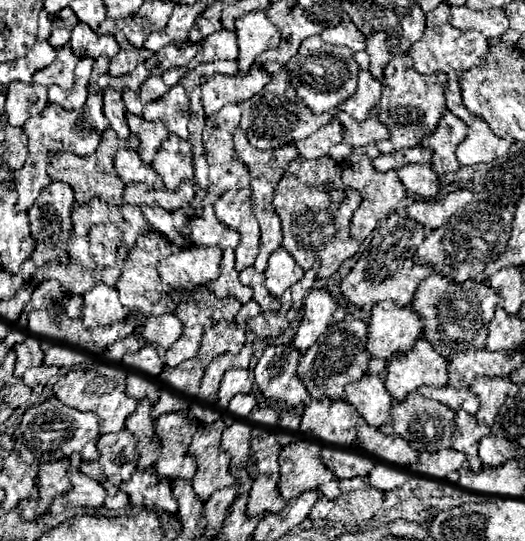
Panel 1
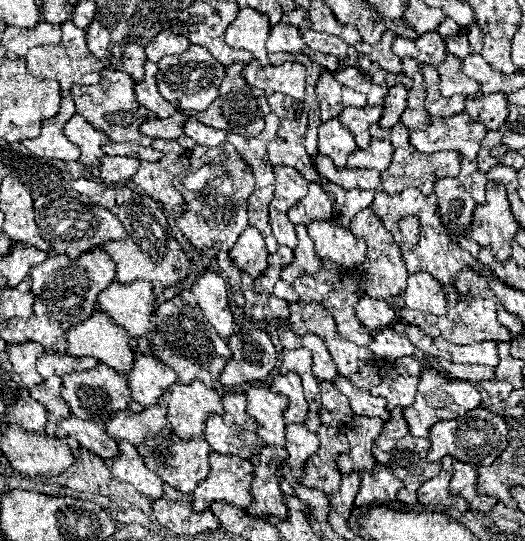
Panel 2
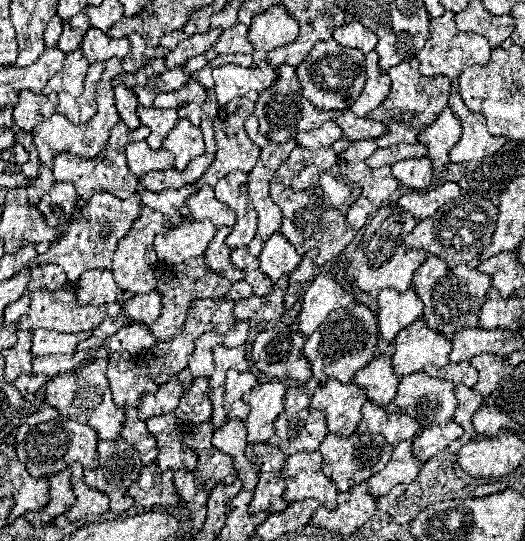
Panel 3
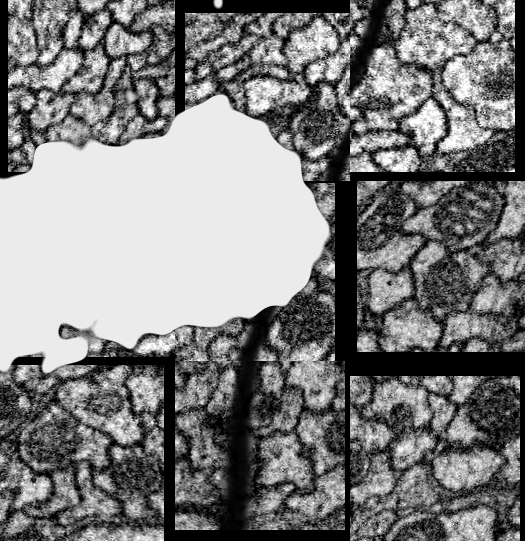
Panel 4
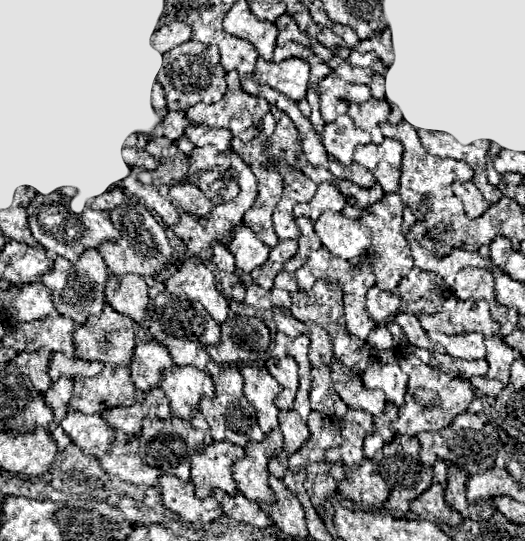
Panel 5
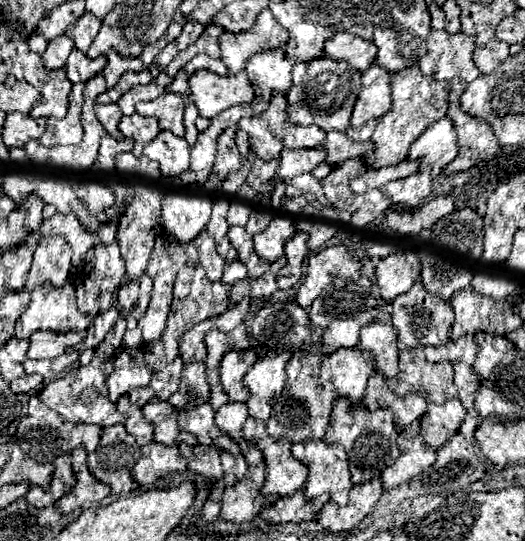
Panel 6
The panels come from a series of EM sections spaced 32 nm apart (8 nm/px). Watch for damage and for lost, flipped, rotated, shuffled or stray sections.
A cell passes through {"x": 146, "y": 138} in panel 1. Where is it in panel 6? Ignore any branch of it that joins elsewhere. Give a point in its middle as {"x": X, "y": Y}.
{"x": 141, "y": 129}

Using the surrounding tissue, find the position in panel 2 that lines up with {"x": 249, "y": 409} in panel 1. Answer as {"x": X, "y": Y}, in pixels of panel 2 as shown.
{"x": 280, "y": 389}

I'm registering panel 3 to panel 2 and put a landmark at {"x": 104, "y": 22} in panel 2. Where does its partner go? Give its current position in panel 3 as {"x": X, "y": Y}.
{"x": 414, "y": 11}

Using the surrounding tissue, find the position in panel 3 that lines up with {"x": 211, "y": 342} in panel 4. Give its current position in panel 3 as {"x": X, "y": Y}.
{"x": 198, "y": 336}

